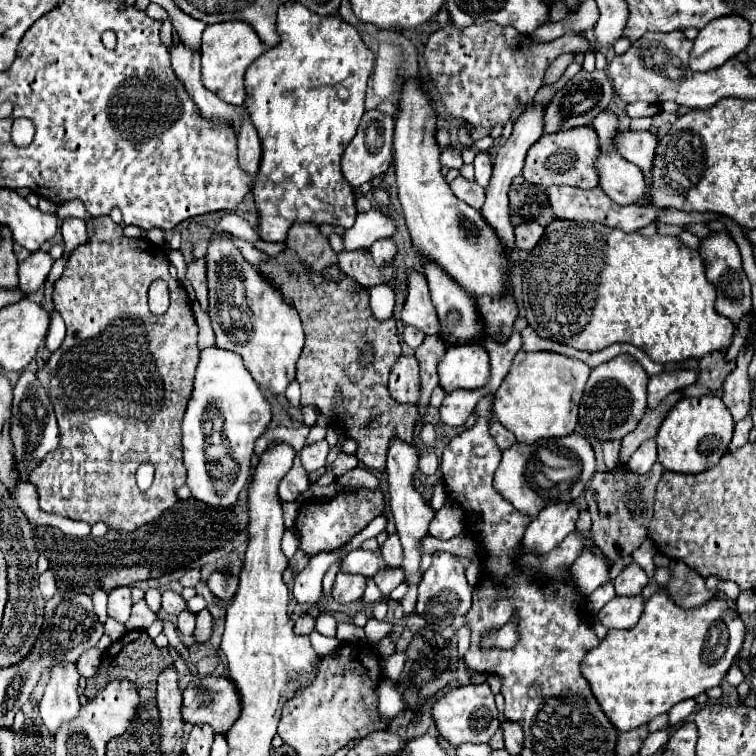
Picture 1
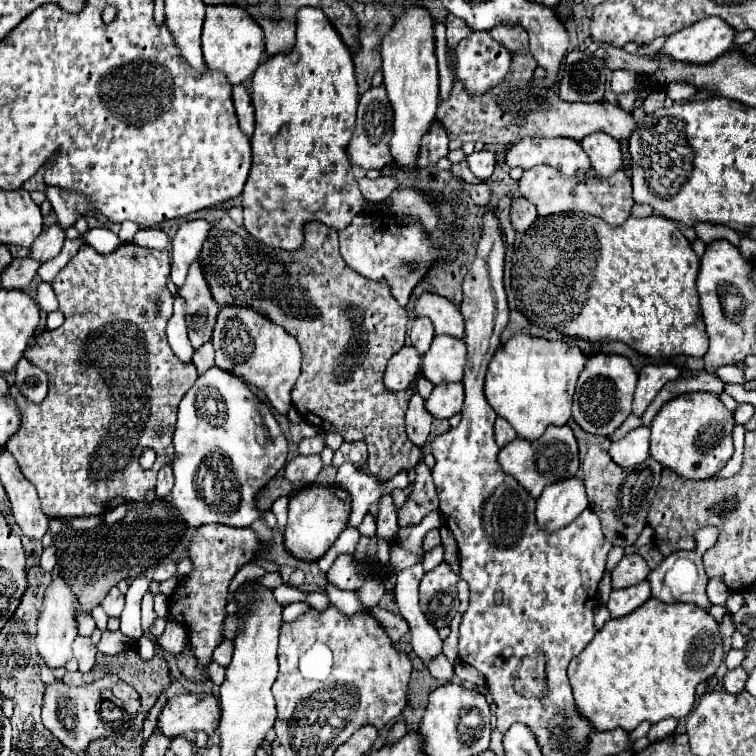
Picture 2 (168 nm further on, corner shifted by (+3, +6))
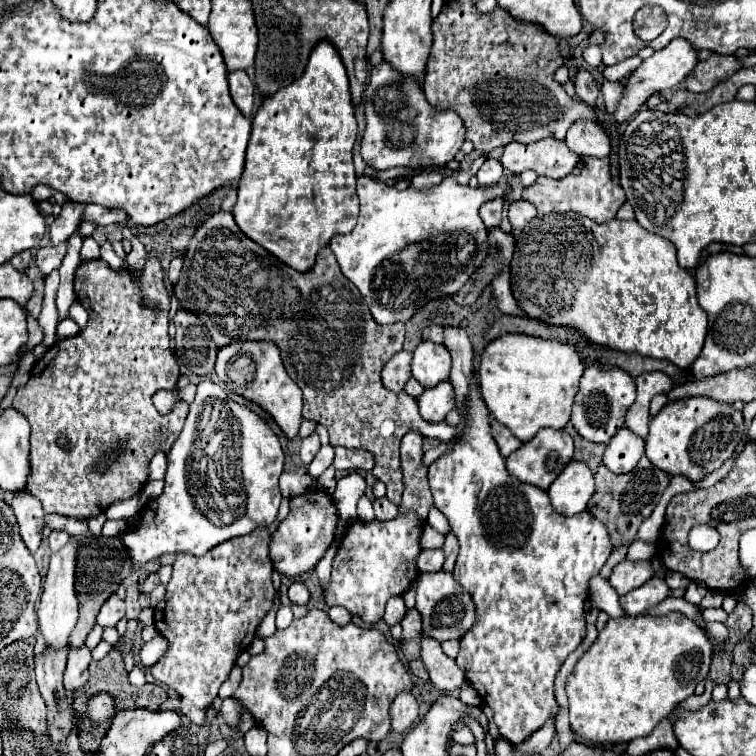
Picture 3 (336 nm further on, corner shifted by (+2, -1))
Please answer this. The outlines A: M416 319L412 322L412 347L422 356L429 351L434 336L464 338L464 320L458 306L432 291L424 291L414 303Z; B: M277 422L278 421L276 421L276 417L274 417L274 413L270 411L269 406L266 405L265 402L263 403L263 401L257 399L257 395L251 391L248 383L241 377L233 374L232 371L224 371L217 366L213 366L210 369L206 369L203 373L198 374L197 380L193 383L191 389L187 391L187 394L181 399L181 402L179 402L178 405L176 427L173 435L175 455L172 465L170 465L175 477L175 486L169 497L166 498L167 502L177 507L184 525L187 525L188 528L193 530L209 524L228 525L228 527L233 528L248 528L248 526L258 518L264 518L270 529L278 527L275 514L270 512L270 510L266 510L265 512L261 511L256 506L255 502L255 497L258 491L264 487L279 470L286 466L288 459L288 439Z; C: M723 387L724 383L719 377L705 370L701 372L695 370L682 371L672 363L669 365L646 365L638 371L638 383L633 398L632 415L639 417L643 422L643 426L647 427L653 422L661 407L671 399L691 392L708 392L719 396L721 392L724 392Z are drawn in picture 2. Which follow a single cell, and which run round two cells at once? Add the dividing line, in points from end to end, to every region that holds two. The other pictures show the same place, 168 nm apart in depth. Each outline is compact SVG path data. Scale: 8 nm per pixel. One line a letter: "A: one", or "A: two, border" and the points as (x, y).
A: two, border (416, 317), (425, 316), (432, 325), (435, 335)
B: one
C: two, border (681, 370), (674, 380), (667, 382), (656, 393), (640, 417)

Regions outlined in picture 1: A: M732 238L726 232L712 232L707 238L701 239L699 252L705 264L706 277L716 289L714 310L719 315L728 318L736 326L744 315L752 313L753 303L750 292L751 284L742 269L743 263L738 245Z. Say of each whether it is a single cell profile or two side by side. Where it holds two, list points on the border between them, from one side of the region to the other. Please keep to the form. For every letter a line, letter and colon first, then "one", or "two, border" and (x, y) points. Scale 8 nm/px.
A: one

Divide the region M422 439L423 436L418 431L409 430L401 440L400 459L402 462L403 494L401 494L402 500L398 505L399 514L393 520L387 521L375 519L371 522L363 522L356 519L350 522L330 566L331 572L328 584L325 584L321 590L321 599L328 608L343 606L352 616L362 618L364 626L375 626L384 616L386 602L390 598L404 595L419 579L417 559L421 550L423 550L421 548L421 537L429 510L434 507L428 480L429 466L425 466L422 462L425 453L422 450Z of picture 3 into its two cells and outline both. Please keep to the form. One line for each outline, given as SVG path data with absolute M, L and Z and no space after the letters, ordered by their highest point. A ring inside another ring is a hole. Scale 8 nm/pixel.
M409 430L401 440L403 494L398 508L399 513L415 513L426 522L434 503L428 480L429 466L422 462L425 453L422 439L418 431Z
M410 512L399 513L393 520L387 521L375 519L371 522L363 522L356 519L350 522L330 566L328 584L325 584L321 590L321 599L324 604L328 608L343 606L352 616L362 618L364 626L375 626L384 616L386 602L390 598L404 595L419 579L417 559L423 550L421 537L425 525L426 522L418 518L417 514Z

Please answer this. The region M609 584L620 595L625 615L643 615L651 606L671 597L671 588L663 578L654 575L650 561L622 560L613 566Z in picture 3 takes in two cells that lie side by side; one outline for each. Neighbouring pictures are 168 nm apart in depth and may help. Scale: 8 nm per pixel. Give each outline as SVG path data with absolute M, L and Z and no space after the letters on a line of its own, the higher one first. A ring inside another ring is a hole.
M625 559L613 566L609 584L612 585L616 593L623 596L623 594L628 594L631 590L642 586L654 576L650 561L634 562Z
M654 576L637 589L620 596L619 602L624 608L625 615L639 616L643 615L651 606L656 606L669 597L671 597L671 588L663 578Z

